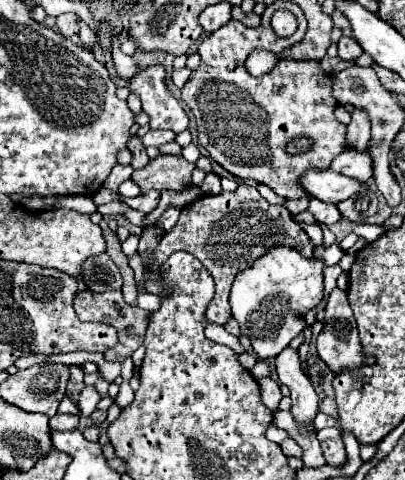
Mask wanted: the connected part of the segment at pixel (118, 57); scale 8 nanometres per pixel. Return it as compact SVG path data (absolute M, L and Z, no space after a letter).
M115 28L115 40L113 40L113 62L115 62L115 70L117 70L117 76L123 78L123 80L129 80L131 76L135 76L135 72L139 72L135 60L131 56L125 56L121 50L119 50L119 40L117 36L121 34L123 28Z

